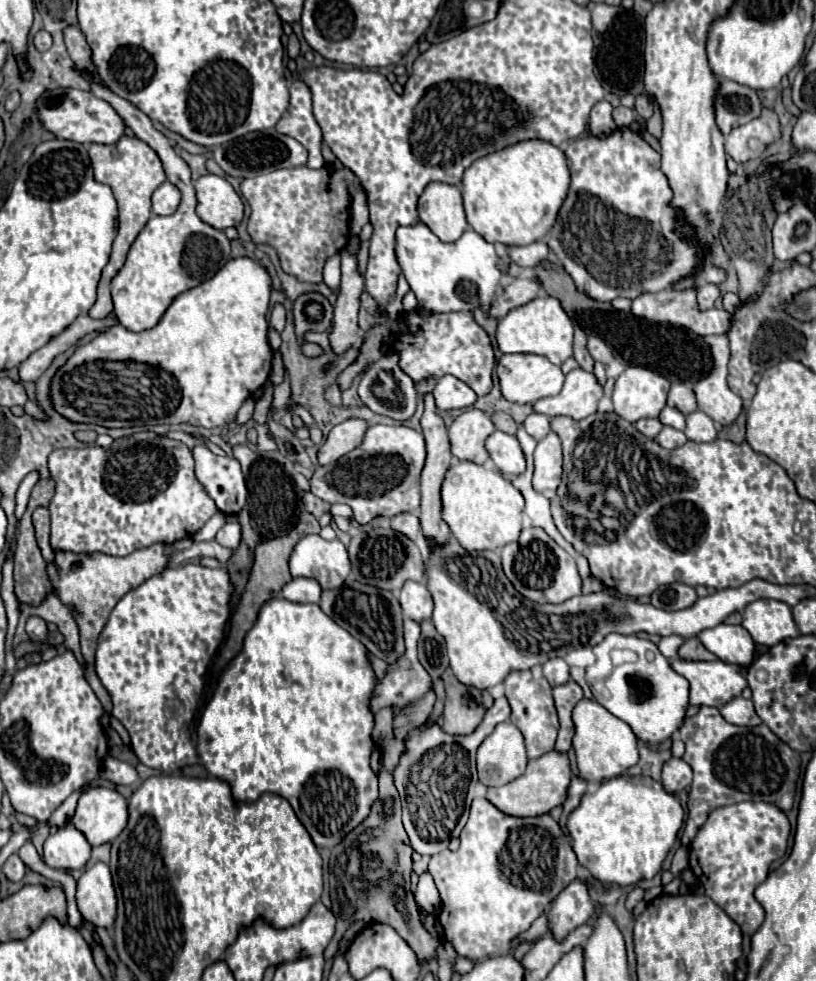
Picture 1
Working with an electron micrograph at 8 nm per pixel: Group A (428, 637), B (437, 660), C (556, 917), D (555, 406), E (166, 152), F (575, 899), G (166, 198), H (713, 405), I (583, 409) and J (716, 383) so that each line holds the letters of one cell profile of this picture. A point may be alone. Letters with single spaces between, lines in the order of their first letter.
A B
C F
D I
E
G
H J

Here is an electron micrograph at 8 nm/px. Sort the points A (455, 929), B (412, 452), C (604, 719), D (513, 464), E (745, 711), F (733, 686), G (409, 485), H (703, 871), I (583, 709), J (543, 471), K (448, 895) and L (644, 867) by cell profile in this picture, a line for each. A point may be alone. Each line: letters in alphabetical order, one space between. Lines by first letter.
A K
B G
C I
D
E
F
H
J
L

